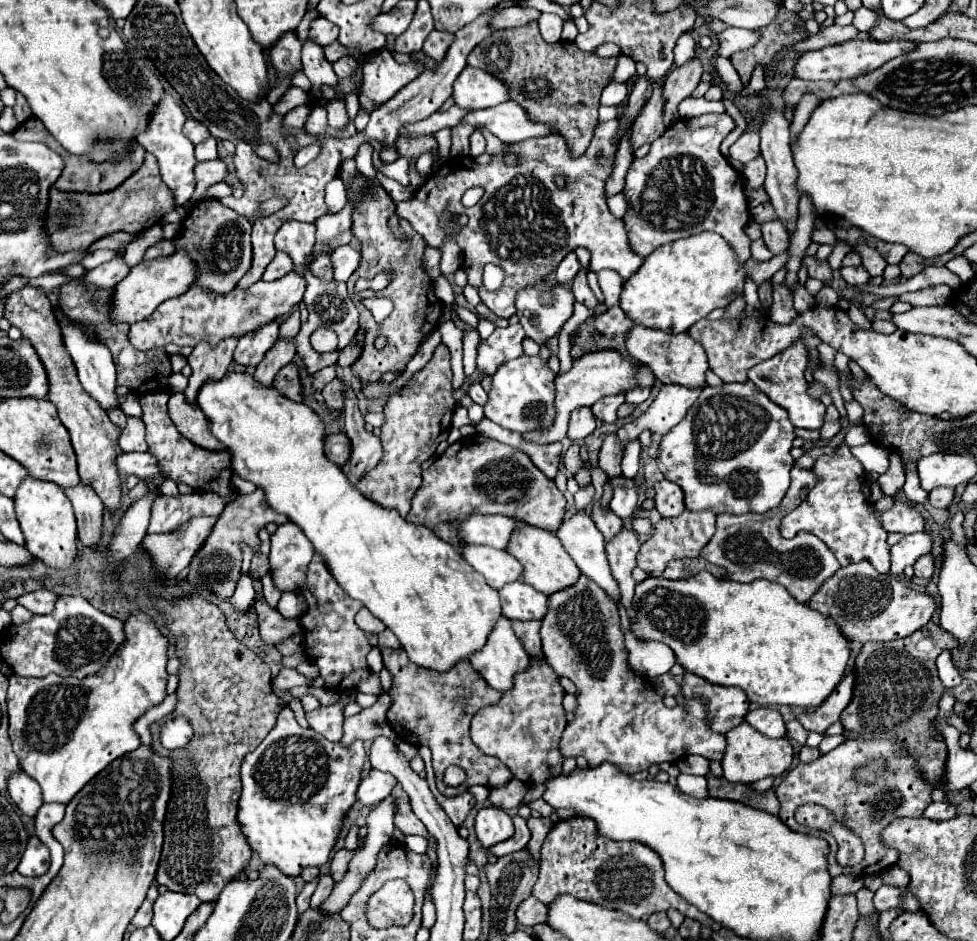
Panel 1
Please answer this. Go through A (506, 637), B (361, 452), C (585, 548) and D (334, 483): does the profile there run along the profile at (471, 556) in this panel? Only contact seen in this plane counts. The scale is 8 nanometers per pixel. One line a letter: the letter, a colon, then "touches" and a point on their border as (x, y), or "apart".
A: apart
B: apart
C: apart
D: touches (478, 573)

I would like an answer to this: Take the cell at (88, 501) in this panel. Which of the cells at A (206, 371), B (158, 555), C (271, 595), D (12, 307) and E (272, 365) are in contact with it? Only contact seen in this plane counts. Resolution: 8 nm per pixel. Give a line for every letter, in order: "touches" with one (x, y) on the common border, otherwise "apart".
A: apart
B: apart
C: apart
D: touches (94, 491)
E: apart

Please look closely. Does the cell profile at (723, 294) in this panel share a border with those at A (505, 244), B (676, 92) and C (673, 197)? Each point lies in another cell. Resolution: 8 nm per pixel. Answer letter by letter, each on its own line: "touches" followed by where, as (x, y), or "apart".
A: touches (636, 270)
B: apart
C: touches (699, 233)

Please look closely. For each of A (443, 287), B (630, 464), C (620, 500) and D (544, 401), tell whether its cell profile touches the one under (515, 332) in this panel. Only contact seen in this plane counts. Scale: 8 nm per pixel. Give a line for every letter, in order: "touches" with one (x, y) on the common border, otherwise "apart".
A: apart
B: apart
C: apart
D: touches (506, 362)

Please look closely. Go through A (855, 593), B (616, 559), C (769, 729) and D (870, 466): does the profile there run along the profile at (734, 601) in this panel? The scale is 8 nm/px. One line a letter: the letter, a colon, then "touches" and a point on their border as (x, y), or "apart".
A: touches (831, 618)
B: touches (632, 602)
C: touches (767, 706)
D: apart

